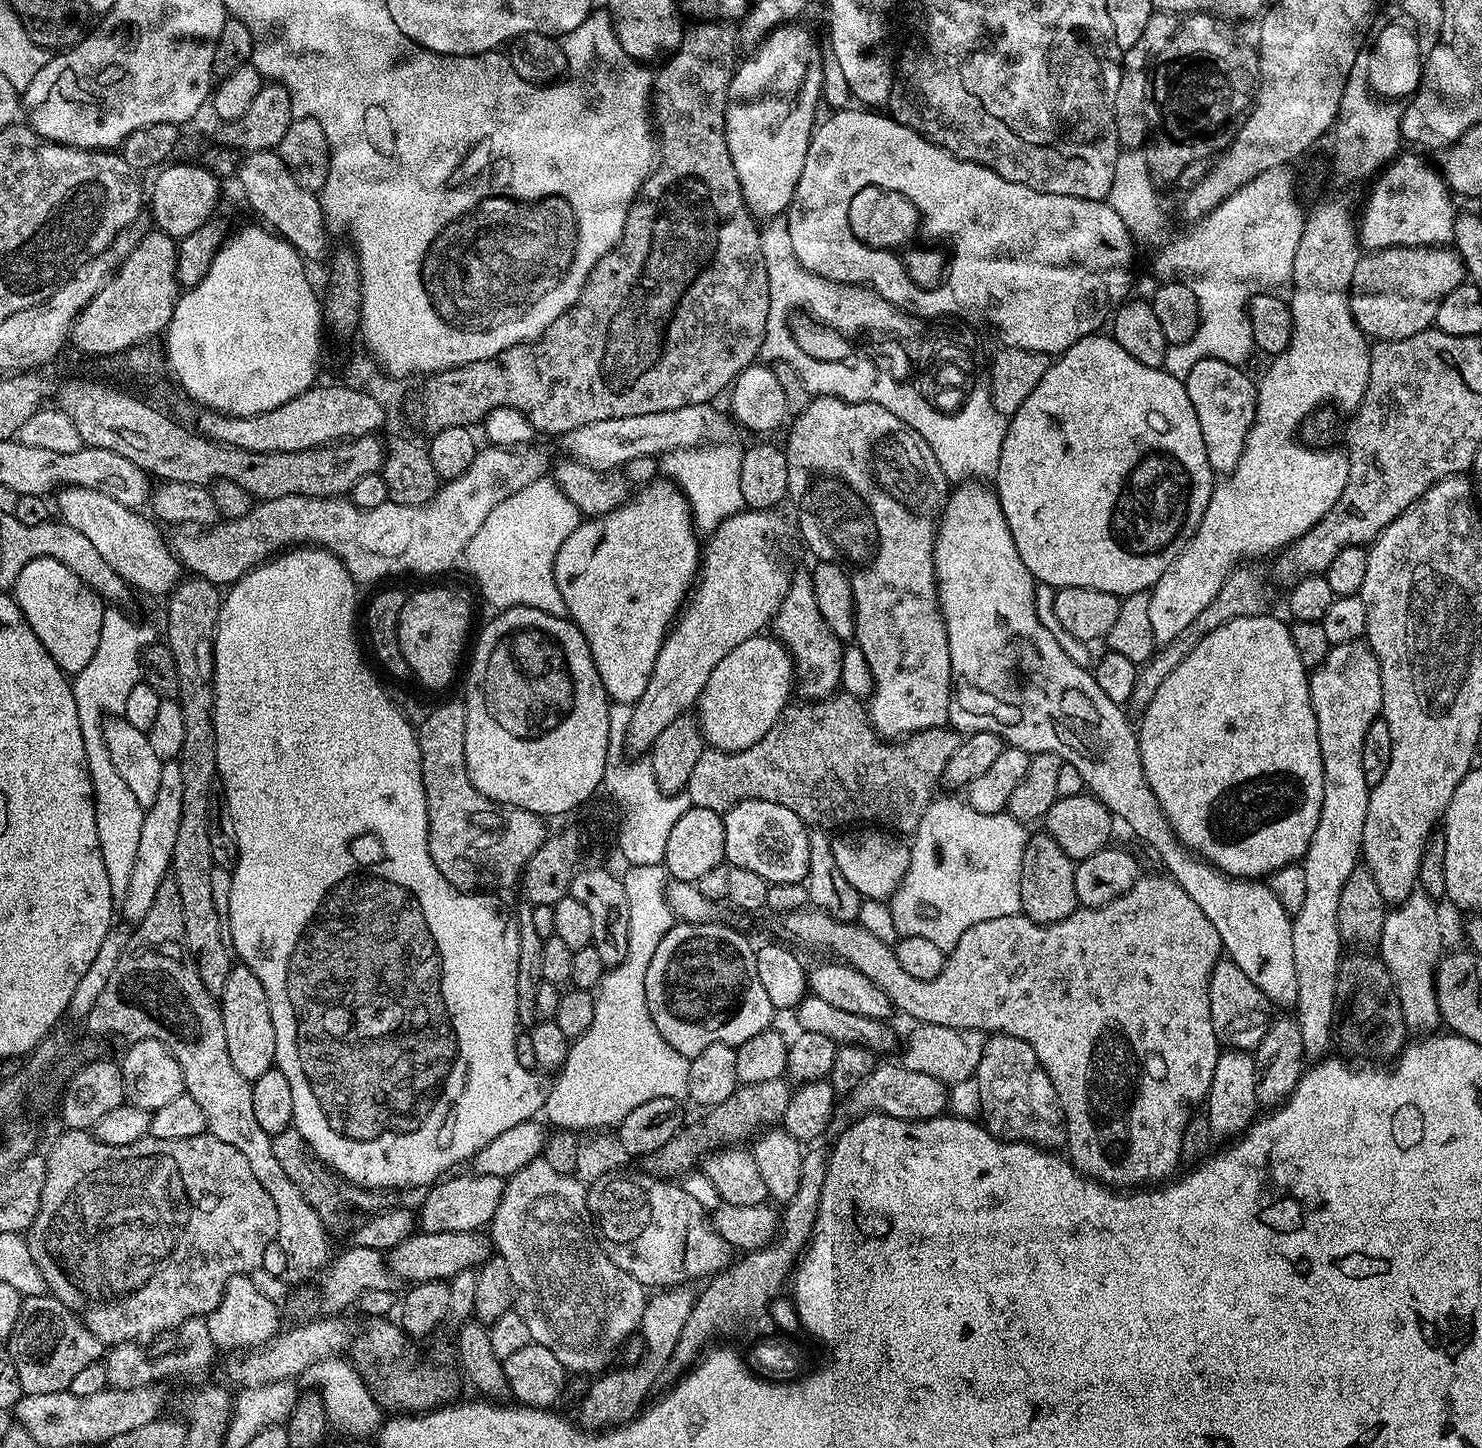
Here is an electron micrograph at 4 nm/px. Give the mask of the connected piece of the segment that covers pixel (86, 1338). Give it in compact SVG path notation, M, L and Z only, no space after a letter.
M51 1294L24 1297L18 1323L6 1347L14 1362L14 1370L18 1370L18 1382L24 1394L67 1392L70 1381L84 1367L97 1363L106 1352L105 1344L90 1334L80 1317Z

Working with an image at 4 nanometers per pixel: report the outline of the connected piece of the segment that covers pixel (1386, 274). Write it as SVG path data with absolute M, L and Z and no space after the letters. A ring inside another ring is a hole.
M1455 247L1378 248L1361 255L1358 266L1354 266L1352 289L1348 292L1352 317L1365 336L1373 341L1410 338L1435 325L1438 306L1442 306L1442 298L1446 298L1446 294L1450 294L1450 290L1465 283L1465 280L1464 259Z

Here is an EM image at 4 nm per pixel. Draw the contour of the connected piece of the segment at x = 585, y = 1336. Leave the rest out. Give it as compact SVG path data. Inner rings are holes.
M537 1158L507 1177L498 1210L490 1225L495 1251L506 1258L510 1278L516 1287L514 1309L526 1322L531 1343L552 1350L572 1374L600 1374L609 1367L616 1347L639 1329L646 1303L646 1289L626 1270L614 1266L598 1239L588 1210L588 1189L575 1175L558 1174L550 1162Z

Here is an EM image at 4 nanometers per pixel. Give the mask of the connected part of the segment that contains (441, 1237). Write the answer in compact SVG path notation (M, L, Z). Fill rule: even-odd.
M417 1231L406 1242L394 1246L386 1259L393 1276L401 1281L421 1284L427 1280L449 1281L467 1268L475 1269L491 1255L489 1239L479 1231L475 1232L426 1232Z

